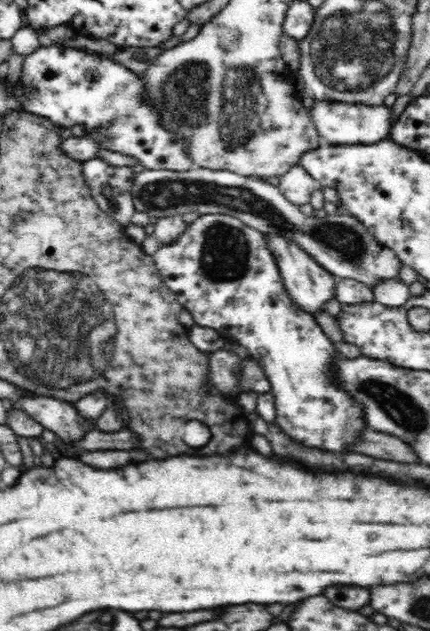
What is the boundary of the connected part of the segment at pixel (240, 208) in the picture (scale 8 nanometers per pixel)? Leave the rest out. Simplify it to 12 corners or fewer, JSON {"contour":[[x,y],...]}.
{"contour":[[144,169],[157,220],[226,214],[295,242],[337,279],[398,278],[398,255],[341,213],[304,216],[258,177]]}

